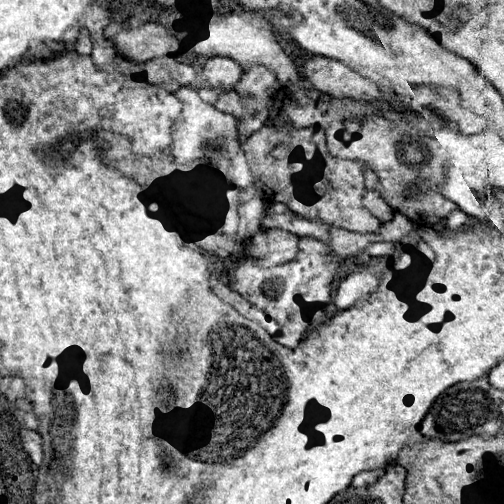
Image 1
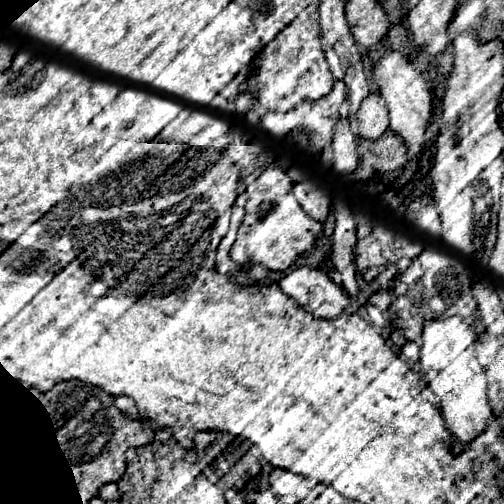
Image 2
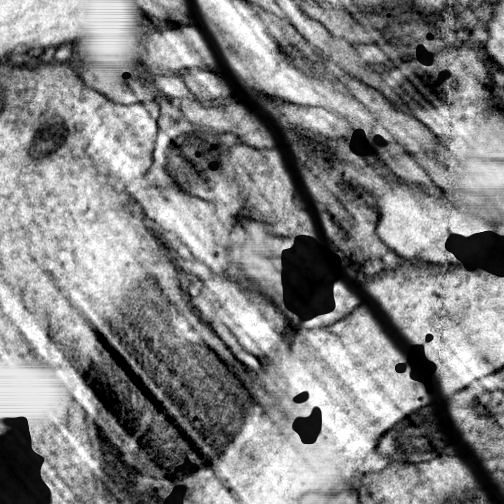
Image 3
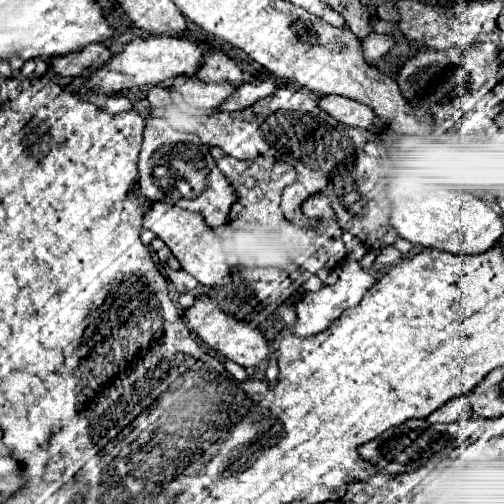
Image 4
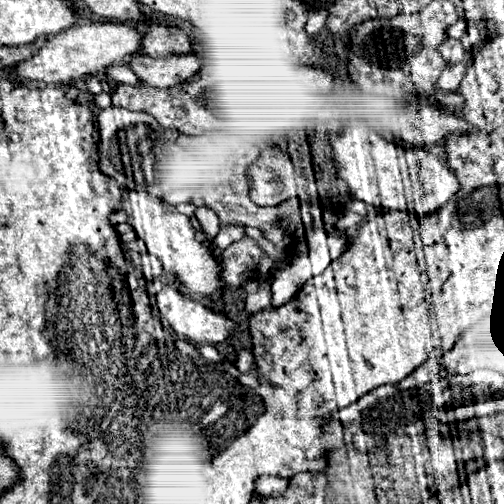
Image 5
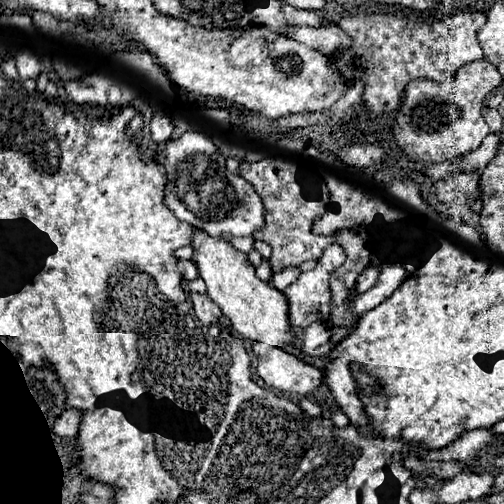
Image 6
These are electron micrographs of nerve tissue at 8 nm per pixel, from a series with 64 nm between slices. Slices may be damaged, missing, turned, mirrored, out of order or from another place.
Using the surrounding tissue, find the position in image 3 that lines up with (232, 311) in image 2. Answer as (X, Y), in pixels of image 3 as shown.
(294, 372)

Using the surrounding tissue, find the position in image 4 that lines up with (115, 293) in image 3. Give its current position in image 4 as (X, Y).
(103, 300)

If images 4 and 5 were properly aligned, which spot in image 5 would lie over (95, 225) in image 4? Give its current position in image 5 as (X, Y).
(55, 213)

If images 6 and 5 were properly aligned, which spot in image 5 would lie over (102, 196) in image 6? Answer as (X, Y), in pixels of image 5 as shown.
(47, 157)

